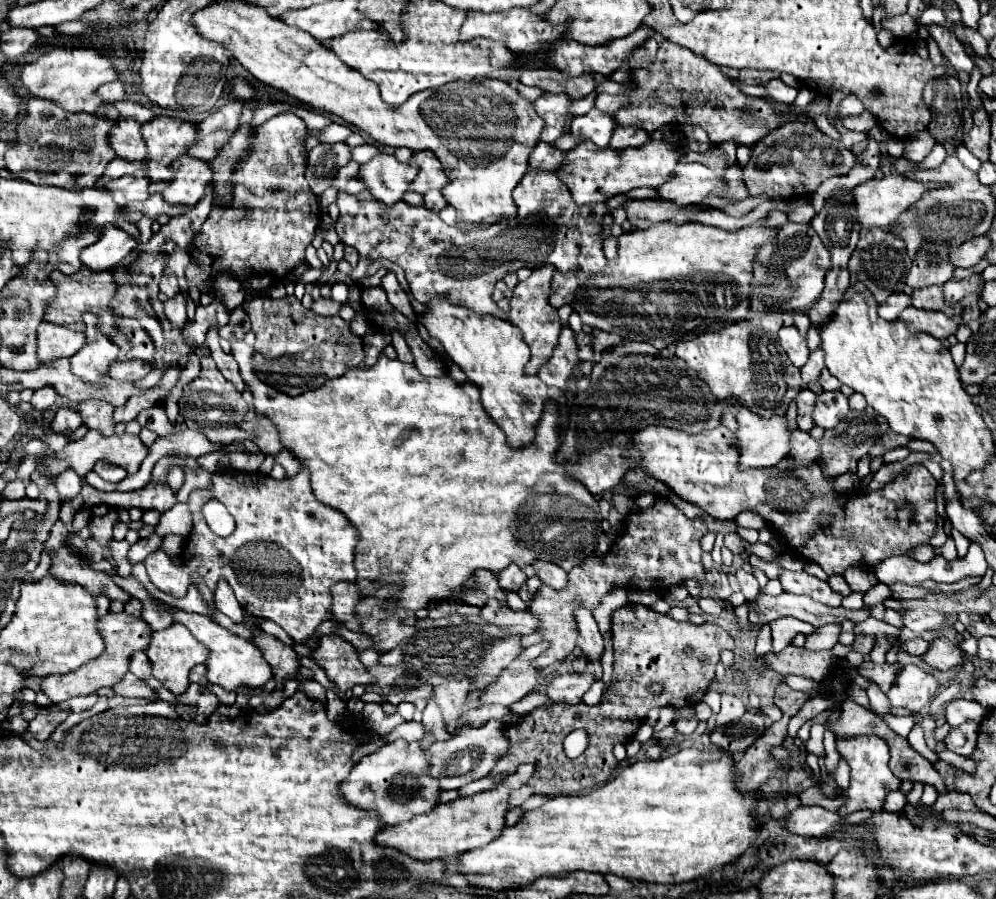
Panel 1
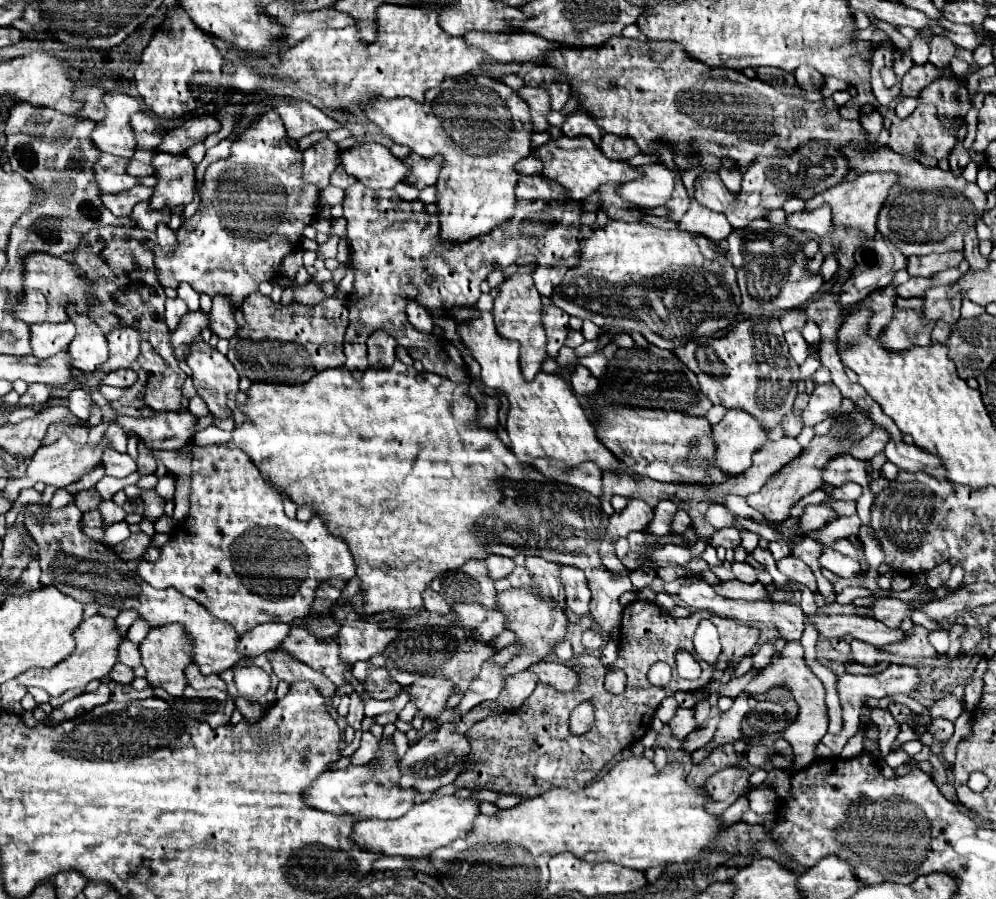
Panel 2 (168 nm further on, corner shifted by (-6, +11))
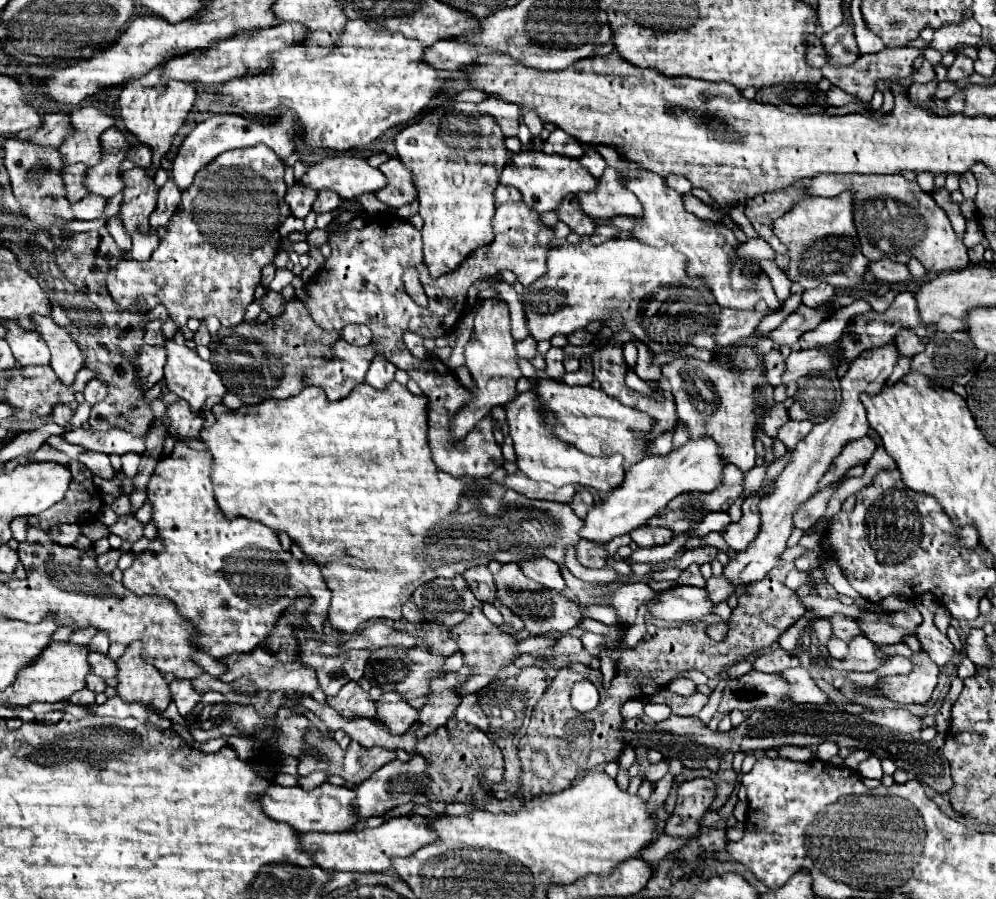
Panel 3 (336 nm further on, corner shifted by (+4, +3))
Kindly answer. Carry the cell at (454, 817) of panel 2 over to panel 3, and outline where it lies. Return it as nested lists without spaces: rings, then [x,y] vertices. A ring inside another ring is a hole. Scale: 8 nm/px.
[[[395,816],[377,828],[349,830],[349,832],[309,832],[301,834],[301,844],[313,854],[313,862],[325,870],[349,870],[349,872],[389,872],[391,860],[397,856],[411,856],[419,848],[433,844],[437,832],[423,816]]]

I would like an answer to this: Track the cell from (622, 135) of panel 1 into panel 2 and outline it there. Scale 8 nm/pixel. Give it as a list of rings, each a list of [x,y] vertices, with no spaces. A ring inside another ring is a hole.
[[[603,134],[601,142],[599,142],[599,148],[611,160],[627,160],[627,158],[639,154],[639,148],[633,140],[611,136],[611,134]]]

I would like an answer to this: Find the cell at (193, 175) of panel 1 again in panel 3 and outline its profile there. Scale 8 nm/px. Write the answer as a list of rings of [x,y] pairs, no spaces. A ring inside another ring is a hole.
[[[145,168],[125,172],[125,198],[121,204],[121,220],[129,234],[149,232],[149,214],[157,206],[159,188]]]

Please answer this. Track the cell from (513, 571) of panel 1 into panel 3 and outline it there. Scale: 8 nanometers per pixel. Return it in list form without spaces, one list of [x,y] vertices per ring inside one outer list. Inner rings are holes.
[[[487,566],[469,568],[463,576],[469,582],[469,586],[473,588],[473,594],[477,596],[477,600],[481,600],[481,602],[495,602],[497,588],[493,584],[493,574],[489,572]]]

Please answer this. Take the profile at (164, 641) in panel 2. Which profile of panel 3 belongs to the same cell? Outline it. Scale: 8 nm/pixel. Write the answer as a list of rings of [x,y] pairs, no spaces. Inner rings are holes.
[[[133,642],[127,646],[125,654],[117,660],[119,668],[119,686],[117,694],[125,702],[141,702],[165,710],[171,702],[171,692],[165,676],[147,664],[141,656],[141,642]]]

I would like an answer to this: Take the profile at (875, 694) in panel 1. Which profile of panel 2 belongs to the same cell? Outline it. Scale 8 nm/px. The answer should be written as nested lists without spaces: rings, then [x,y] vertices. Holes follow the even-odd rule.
[[[851,640],[851,652],[853,652],[853,658],[859,662],[859,664],[863,664],[863,666],[875,666],[875,660],[879,658],[879,650],[875,650],[873,646],[869,646],[869,644],[865,644],[865,642],[859,642],[859,640]]]

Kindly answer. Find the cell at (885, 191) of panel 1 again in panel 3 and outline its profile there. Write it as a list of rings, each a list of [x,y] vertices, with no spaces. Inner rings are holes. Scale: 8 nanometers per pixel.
[[[843,192],[835,198],[805,198],[775,220],[773,232],[789,248],[791,264],[785,274],[803,288],[815,288],[817,280],[835,288],[855,288],[865,282],[863,276],[867,274],[869,260],[861,254],[853,222],[853,192]]]

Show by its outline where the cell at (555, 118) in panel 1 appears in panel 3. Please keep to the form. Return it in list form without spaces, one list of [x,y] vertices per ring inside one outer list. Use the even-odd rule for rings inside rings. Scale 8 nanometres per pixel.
[[[491,96],[485,102],[481,102],[477,106],[477,110],[495,116],[495,120],[501,124],[501,130],[505,136],[517,136],[519,122],[521,122],[521,108],[517,104],[501,100],[499,96]]]

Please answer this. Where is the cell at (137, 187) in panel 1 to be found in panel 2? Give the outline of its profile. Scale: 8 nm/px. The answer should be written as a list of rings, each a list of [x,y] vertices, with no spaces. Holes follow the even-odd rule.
[[[111,154],[99,156],[99,160],[95,164],[95,180],[97,180],[101,192],[117,194],[117,192],[133,188],[137,184],[137,178],[129,176],[125,172],[127,162],[129,160],[123,160],[123,158],[111,156]]]

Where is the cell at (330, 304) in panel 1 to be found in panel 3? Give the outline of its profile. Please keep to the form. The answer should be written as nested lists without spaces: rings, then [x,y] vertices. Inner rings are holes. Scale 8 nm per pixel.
[[[267,292],[263,298],[261,298],[261,308],[263,310],[267,310],[271,316],[279,316],[279,314],[283,314],[283,310],[285,310],[285,300],[283,300],[283,296],[279,294],[279,292]]]

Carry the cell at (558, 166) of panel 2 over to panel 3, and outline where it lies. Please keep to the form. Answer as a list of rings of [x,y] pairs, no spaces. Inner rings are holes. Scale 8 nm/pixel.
[[[523,150],[521,154],[515,154],[505,164],[499,182],[505,186],[515,186],[523,194],[523,202],[527,202],[529,208],[545,214],[549,210],[557,210],[565,196],[579,194],[579,192],[593,192],[597,190],[597,178],[593,178],[585,168],[581,168],[577,158],[561,156],[561,154],[545,154],[535,150]]]

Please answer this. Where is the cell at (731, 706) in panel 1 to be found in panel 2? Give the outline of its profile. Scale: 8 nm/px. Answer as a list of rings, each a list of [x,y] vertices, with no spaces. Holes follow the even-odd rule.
[[[719,714],[711,716],[711,718],[709,718],[709,724],[707,724],[705,728],[701,728],[701,730],[693,730],[693,732],[685,738],[685,742],[683,742],[683,750],[691,754],[691,752],[703,748],[703,746],[713,738],[717,722],[719,722]]]

